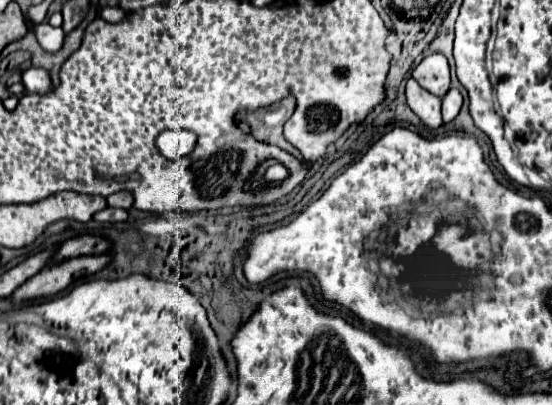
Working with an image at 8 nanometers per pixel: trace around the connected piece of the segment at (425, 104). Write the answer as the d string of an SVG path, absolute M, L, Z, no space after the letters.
M412 77L406 83L406 99L408 99L408 107L420 117L420 121L426 127L438 129L442 125L440 99L436 95L428 93L426 89L422 89Z

